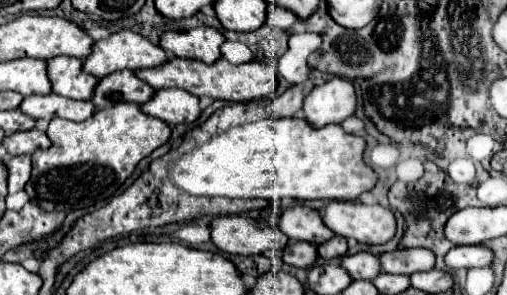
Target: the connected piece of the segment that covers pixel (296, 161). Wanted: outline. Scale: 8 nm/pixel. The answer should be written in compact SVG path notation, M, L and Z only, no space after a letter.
M265 118L233 126L195 152L177 158L169 168L169 178L193 196L355 200L377 182L377 174L363 162L363 150L365 140L347 134L339 124L315 130L303 118Z

